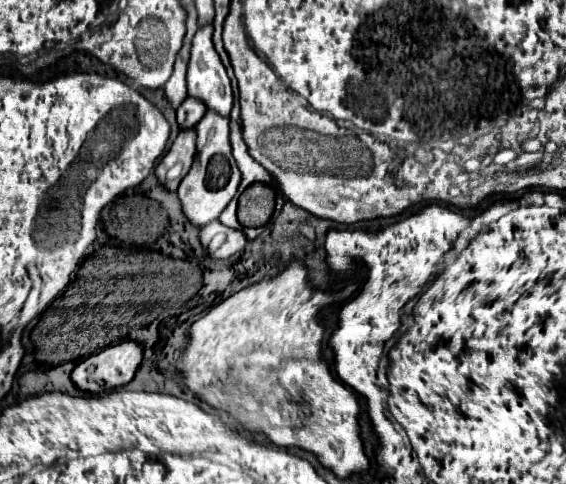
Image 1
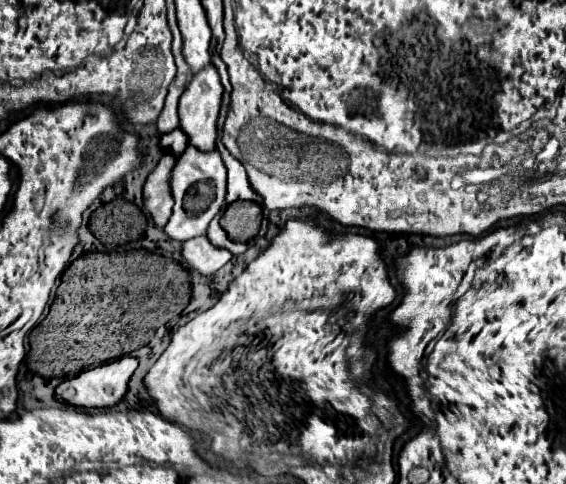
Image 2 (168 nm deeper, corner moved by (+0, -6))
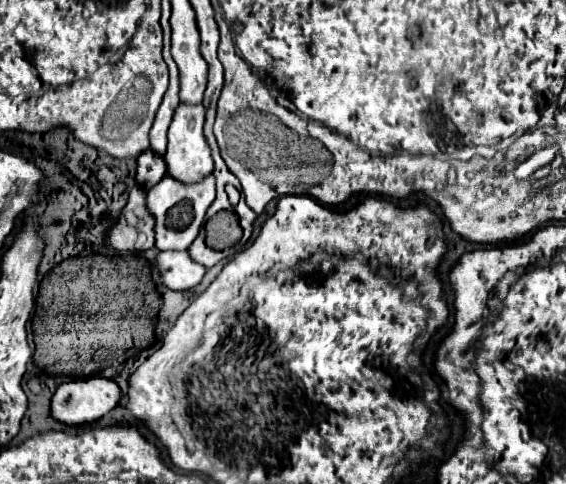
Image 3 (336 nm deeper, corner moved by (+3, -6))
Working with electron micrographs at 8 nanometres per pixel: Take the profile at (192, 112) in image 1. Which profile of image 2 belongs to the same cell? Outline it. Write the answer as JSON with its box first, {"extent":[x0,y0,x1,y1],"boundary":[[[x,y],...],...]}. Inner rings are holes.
{"extent":[160,127,188,155],"boundary":[[[178,127],[178,129],[174,129],[174,131],[170,131],[170,133],[164,133],[162,135],[162,139],[160,139],[160,145],[166,149],[170,149],[170,153],[174,153],[174,155],[182,155],[182,151],[186,149],[186,145],[188,145],[188,141],[186,141],[186,133]]]}

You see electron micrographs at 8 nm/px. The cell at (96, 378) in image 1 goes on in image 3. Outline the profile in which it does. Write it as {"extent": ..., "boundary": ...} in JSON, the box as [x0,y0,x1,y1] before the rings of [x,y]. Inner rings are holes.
{"extent":[51,379,119,425],"boundary":[[[85,379],[61,385],[51,399],[51,417],[65,425],[101,419],[119,401],[119,387],[111,379]]]}

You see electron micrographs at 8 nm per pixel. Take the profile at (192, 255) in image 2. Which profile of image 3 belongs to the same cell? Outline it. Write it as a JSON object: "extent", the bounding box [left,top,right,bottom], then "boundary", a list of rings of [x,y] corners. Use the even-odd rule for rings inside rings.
{"extent":[155,251,205,291],"boundary":[[[163,251],[155,255],[159,271],[157,281],[171,291],[187,291],[195,287],[205,275],[205,267],[195,263],[187,251]]]}

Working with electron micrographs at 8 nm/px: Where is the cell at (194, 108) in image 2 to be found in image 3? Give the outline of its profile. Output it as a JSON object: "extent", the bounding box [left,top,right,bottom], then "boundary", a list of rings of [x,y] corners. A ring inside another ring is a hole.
{"extent":[165,105,213,183],"boundary":[[[179,105],[173,117],[173,123],[169,127],[169,145],[165,153],[167,173],[171,179],[181,183],[197,183],[199,179],[205,179],[213,171],[213,159],[211,149],[203,137],[203,123],[205,123],[205,107],[203,105]]]}

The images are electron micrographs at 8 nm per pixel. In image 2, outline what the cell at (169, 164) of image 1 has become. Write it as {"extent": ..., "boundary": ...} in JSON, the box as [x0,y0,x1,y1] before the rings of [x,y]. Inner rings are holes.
{"extent":[144,155,178,227],"boundary":[[[164,155],[144,185],[144,203],[150,207],[154,221],[162,227],[170,217],[170,207],[174,205],[174,197],[170,195],[170,171],[174,169],[174,163],[178,163],[176,155]]]}

